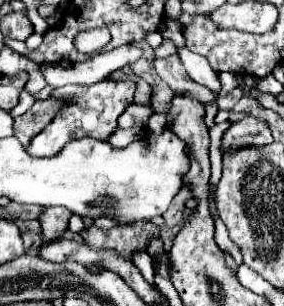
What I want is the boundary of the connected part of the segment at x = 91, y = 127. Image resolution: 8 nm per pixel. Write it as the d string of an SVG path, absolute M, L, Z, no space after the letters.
M104 78L90 86L62 86L52 90L50 96L64 98L66 106L60 108L54 120L30 140L30 144L26 146L26 152L30 152L30 156L36 156L36 158L48 158L48 156L54 156L58 150L62 150L66 140L74 140L80 136L90 136L90 138L106 142L118 126L116 124L118 116L124 112L130 100L134 100L134 90L136 90L134 80L112 80L112 78Z

